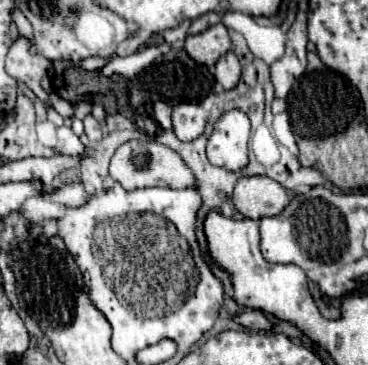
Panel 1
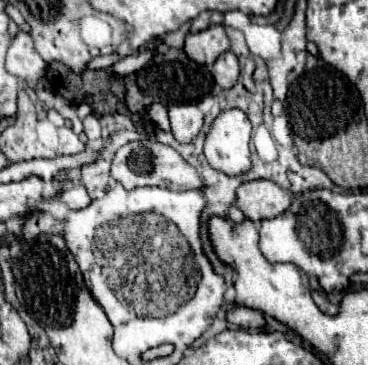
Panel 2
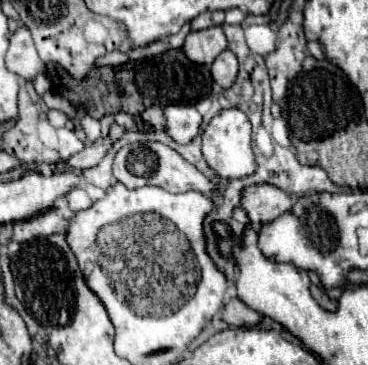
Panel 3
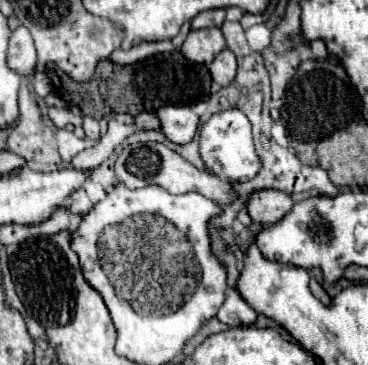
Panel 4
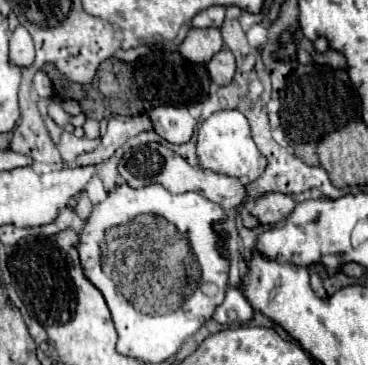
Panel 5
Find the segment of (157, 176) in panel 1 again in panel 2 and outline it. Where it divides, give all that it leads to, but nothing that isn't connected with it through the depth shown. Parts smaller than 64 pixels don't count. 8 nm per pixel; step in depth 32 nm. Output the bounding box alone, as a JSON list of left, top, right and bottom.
[110,140,202,190]

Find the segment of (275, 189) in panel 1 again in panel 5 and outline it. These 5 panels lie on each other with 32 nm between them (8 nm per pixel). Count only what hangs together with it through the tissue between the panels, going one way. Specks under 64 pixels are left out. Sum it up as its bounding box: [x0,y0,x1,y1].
[250,192,296,226]

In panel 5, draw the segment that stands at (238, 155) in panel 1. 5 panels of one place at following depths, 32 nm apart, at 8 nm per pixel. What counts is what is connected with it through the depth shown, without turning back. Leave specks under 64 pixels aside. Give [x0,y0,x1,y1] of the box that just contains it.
[198,110,264,183]

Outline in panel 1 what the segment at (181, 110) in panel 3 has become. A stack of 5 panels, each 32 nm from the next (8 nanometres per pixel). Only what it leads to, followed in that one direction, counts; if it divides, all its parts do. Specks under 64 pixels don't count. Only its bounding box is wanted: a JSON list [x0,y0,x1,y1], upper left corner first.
[172,104,208,142]

